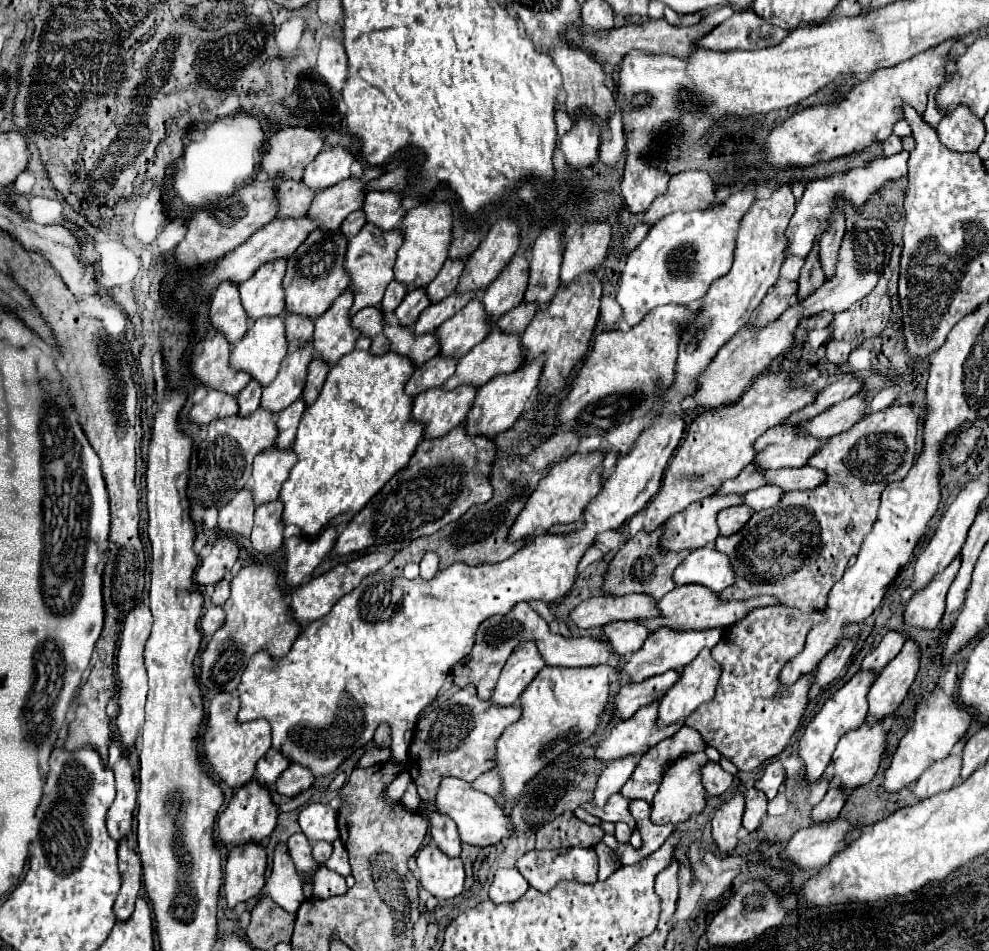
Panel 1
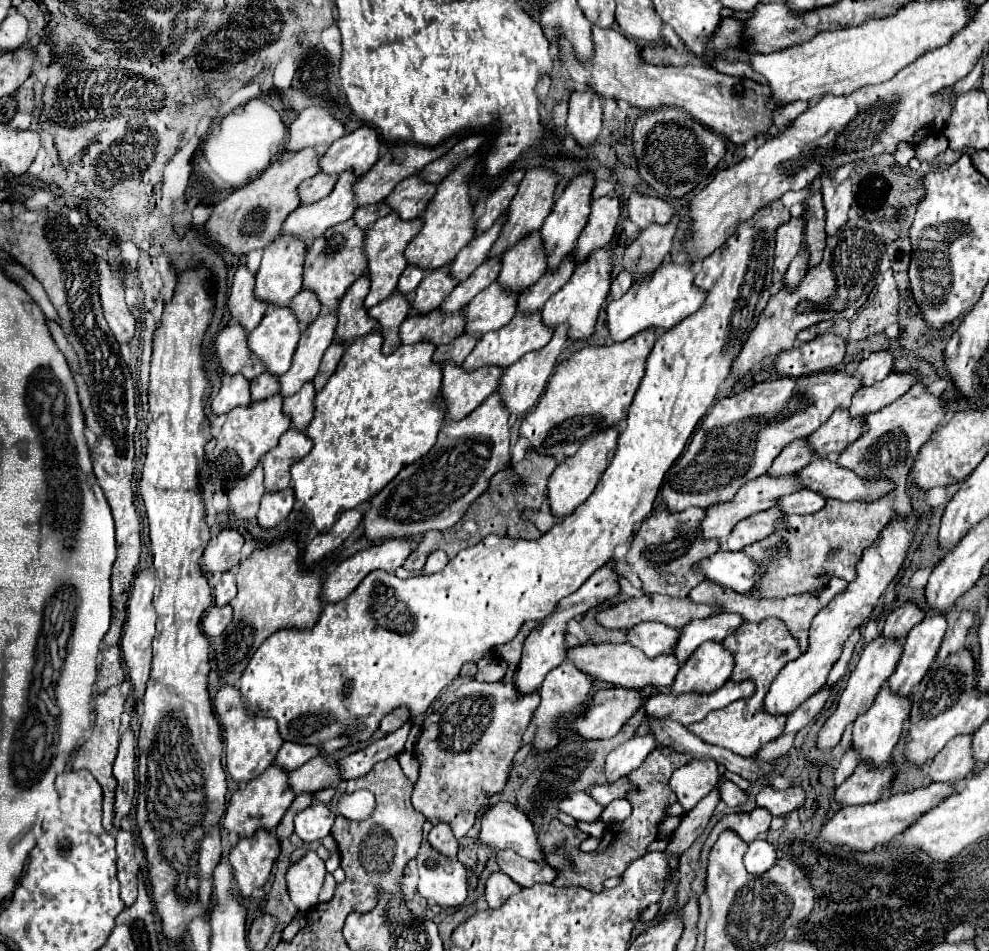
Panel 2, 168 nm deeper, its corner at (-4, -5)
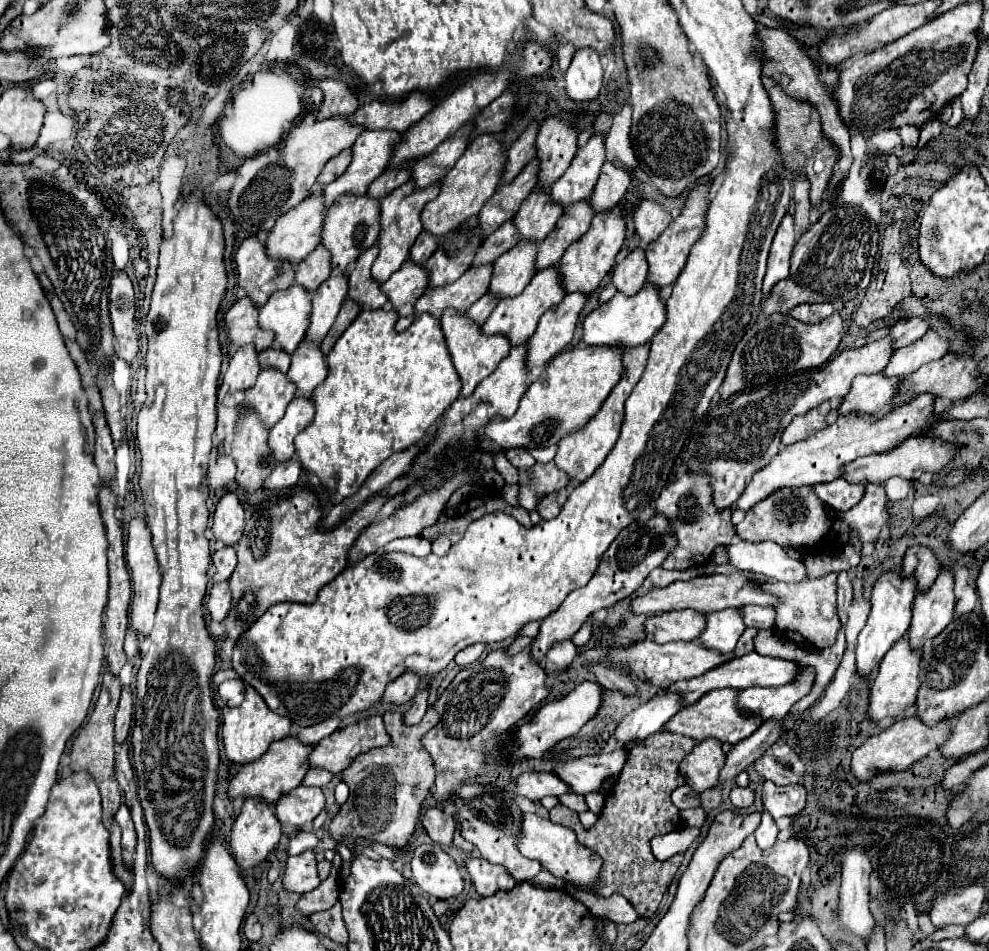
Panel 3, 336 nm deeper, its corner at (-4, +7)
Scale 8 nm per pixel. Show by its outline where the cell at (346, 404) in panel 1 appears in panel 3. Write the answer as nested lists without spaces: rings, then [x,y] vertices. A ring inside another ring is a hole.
[[[383,309],[361,311],[357,315],[357,319],[337,339],[335,347],[327,355],[329,375],[313,391],[313,425],[301,431],[295,439],[301,467],[309,473],[315,473],[329,489],[331,497],[335,497],[337,493],[337,483],[341,475],[345,477],[345,485],[351,487],[351,493],[355,493],[387,457],[423,441],[423,435],[459,397],[461,381],[451,363],[439,321],[429,315],[419,315],[413,325],[401,333],[393,329],[395,321],[397,313]]]

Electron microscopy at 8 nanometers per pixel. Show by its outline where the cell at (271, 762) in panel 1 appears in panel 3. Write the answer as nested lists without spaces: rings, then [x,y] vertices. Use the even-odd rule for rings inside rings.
[[[329,717],[329,719],[325,719],[323,723],[317,723],[317,725],[299,729],[295,737],[297,737],[301,743],[305,743],[305,745],[317,745],[323,737],[331,735],[331,733],[339,727],[339,723],[341,723],[341,719],[337,719],[337,717]]]

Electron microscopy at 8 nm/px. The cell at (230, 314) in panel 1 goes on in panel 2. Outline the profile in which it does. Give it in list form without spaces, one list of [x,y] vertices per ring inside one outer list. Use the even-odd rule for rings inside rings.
[[[239,265],[229,291],[229,311],[237,323],[247,329],[247,333],[251,333],[269,311],[269,303],[261,303],[253,295],[253,287],[255,275],[245,265]]]

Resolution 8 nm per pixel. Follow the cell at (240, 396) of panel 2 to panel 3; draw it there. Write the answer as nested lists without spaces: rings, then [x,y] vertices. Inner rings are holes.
[[[253,345],[241,347],[235,357],[229,363],[227,373],[223,375],[223,383],[229,385],[229,393],[245,391],[255,385],[259,375],[259,363],[257,363],[257,351]]]

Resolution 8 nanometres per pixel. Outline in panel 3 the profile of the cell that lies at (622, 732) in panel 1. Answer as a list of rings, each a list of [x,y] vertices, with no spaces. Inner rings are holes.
[[[749,653],[743,657],[735,657],[729,663],[723,663],[715,669],[709,669],[707,673],[703,673],[701,677],[689,679],[689,681],[681,681],[681,683],[673,683],[671,687],[667,687],[667,693],[677,693],[681,695],[681,705],[693,705],[695,701],[699,701],[705,693],[713,691],[713,689],[725,689],[725,687],[733,687],[733,689],[749,689],[749,687],[777,687],[777,685],[785,685],[791,683],[795,679],[797,673],[797,663],[793,661],[785,661],[785,659],[773,659],[773,657],[765,657],[759,653]]]

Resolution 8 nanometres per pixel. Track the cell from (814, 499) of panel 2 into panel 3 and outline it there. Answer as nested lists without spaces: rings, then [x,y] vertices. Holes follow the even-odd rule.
[[[835,479],[835,481],[829,481],[829,483],[817,483],[811,489],[829,507],[833,507],[837,511],[847,511],[857,501],[861,501],[863,491],[865,491],[865,483],[851,485],[845,479]]]

